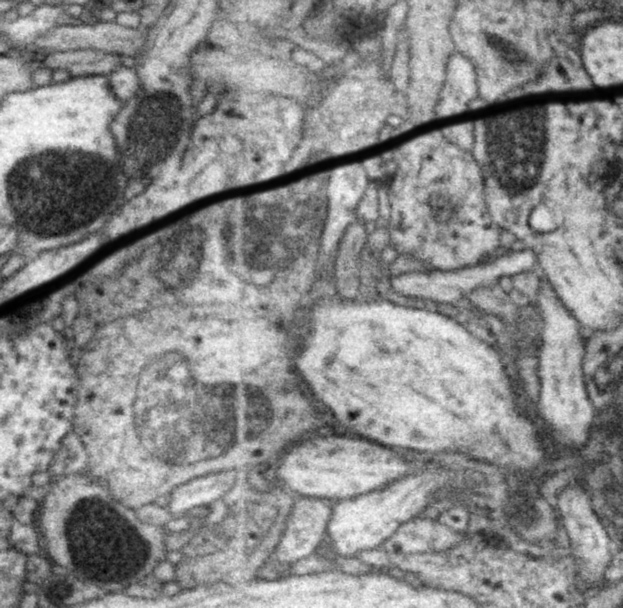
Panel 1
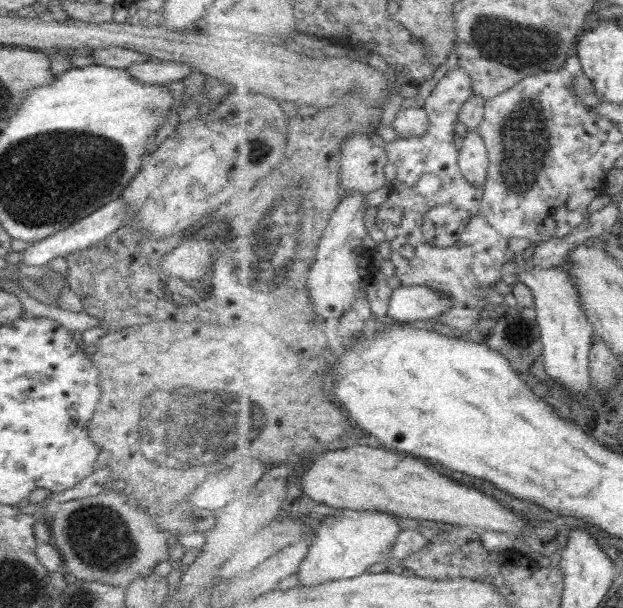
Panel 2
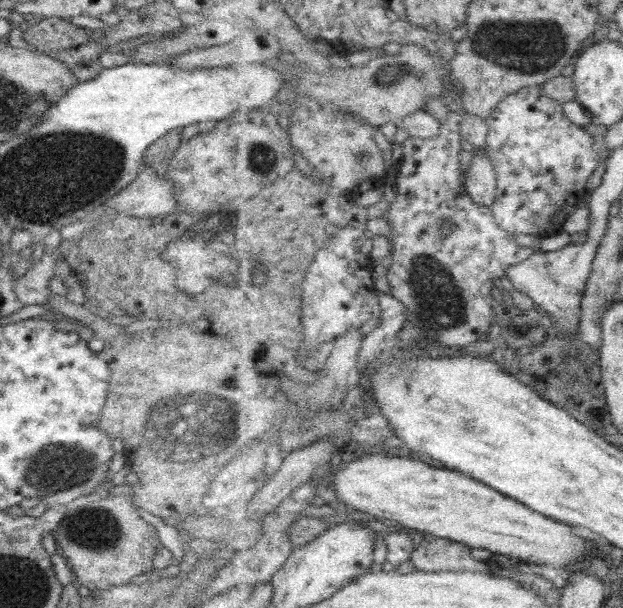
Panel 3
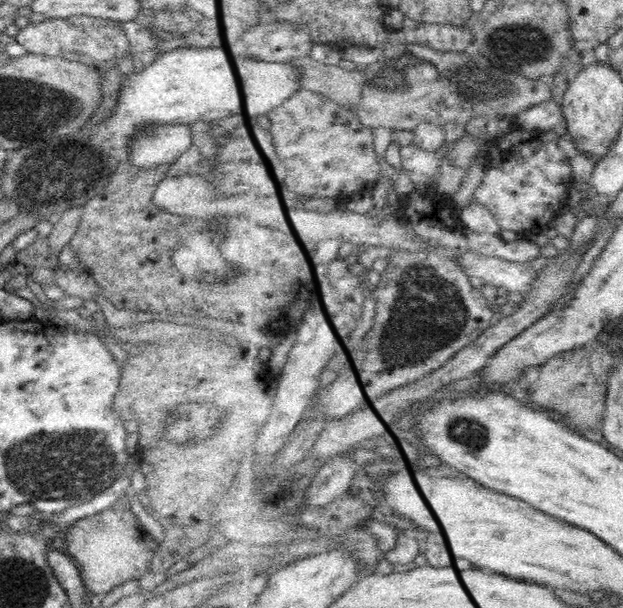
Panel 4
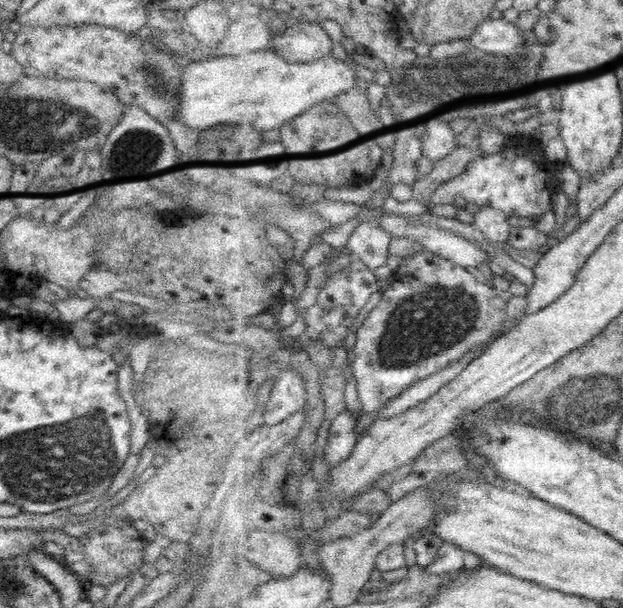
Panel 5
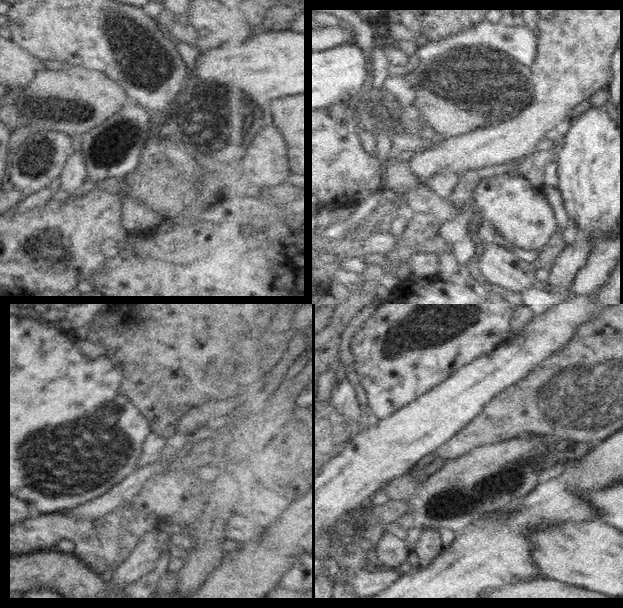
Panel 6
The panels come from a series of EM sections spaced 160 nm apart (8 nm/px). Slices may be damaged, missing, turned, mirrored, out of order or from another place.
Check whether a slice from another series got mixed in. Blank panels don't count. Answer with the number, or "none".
none

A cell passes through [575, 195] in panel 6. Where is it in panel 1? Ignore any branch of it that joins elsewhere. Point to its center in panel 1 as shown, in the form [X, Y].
[619, 61]

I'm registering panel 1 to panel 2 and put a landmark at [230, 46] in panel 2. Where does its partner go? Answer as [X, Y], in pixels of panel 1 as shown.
[234, 57]

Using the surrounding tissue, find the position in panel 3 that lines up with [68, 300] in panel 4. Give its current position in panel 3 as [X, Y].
[65, 301]

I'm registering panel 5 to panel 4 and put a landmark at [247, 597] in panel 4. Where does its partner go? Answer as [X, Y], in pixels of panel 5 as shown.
[242, 596]

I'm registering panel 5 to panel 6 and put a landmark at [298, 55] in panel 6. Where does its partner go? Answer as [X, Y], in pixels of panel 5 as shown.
[308, 73]

